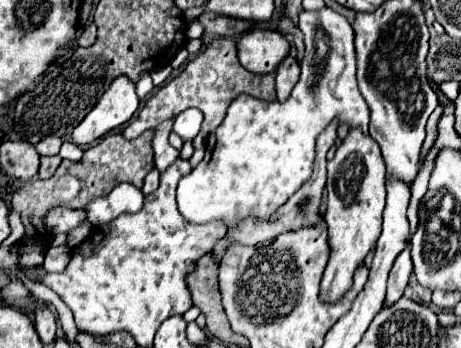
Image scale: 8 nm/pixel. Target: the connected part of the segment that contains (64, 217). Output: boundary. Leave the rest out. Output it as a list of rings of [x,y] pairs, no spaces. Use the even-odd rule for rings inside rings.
[[[54,207],[52,213],[44,217],[44,225],[52,233],[70,233],[74,227],[78,227],[86,219],[86,213],[82,209],[74,211],[68,207]]]

